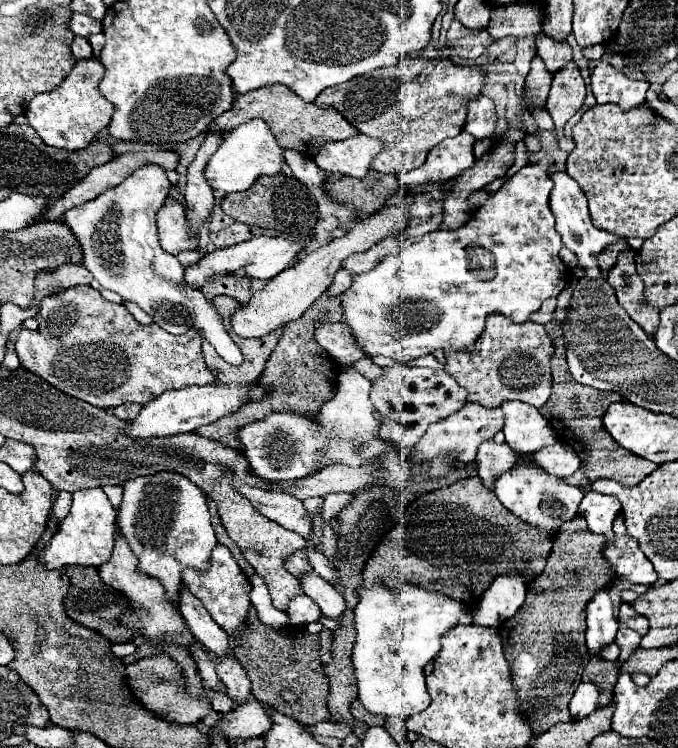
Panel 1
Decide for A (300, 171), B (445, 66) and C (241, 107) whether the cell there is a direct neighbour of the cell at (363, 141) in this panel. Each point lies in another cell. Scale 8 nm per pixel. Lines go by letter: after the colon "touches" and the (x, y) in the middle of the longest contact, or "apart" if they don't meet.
A: touches (320, 167)
B: touches (375, 137)
C: touches (334, 141)

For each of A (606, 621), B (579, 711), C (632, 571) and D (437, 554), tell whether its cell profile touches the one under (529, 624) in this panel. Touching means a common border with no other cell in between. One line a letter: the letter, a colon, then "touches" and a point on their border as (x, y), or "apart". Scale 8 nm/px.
A: touches (586, 619)
B: touches (569, 701)
C: touches (606, 559)
D: touches (546, 559)

